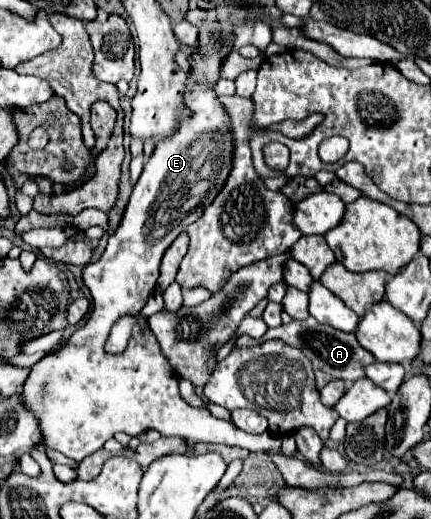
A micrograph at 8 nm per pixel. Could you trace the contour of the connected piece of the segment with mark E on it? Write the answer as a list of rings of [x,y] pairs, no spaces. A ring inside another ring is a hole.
[[[206,21],[198,31],[198,47],[190,55],[190,77],[186,79],[186,91],[184,91],[184,105],[188,111],[192,111],[190,117],[186,117],[178,129],[168,137],[156,143],[156,149],[148,157],[144,171],[134,185],[130,203],[124,211],[120,227],[110,235],[104,255],[96,261],[84,267],[84,283],[90,289],[94,297],[94,311],[90,313],[84,327],[80,327],[62,347],[58,347],[52,355],[44,357],[32,367],[30,379],[24,383],[22,395],[24,405],[30,411],[36,411],[40,415],[40,437],[42,441],[62,451],[66,457],[74,461],[82,461],[84,457],[98,451],[108,439],[114,437],[114,433],[122,431],[132,437],[156,429],[162,435],[178,435],[184,437],[188,443],[224,443],[224,445],[238,445],[248,451],[268,451],[274,455],[282,455],[282,437],[274,435],[270,431],[264,431],[260,435],[250,435],[238,429],[234,423],[216,419],[206,409],[190,407],[178,393],[178,383],[174,379],[174,371],[164,359],[164,355],[158,349],[158,343],[152,333],[142,333],[142,327],[146,319],[140,319],[140,327],[136,327],[136,335],[132,335],[132,343],[128,343],[128,351],[124,355],[108,355],[104,351],[104,339],[108,339],[108,327],[120,319],[120,315],[128,315],[132,311],[134,315],[146,305],[152,289],[156,287],[160,259],[164,251],[170,247],[170,243],[196,219],[202,217],[204,209],[216,199],[220,189],[224,187],[230,171],[232,171],[232,159],[234,159],[234,137],[230,127],[230,115],[220,103],[220,99],[214,93],[214,85],[220,79],[220,67],[224,59],[234,51],[234,25],[232,23],[220,23],[220,21]]]

